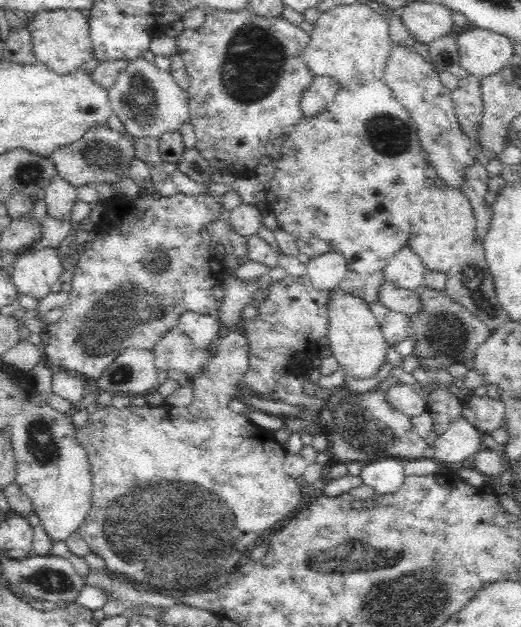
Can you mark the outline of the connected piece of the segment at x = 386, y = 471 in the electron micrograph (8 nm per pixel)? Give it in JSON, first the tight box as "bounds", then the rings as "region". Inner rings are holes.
{"bounds":[360,459,406,494],"region":[[[382,459],[373,463],[364,463],[360,478],[365,486],[371,487],[376,493],[391,494],[400,490],[404,484],[406,473],[405,460]]]}

